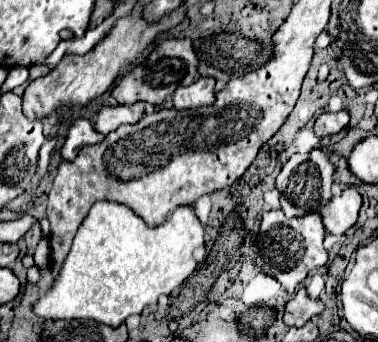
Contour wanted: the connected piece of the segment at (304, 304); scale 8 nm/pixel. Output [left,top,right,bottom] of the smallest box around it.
[283,286,325,326]

